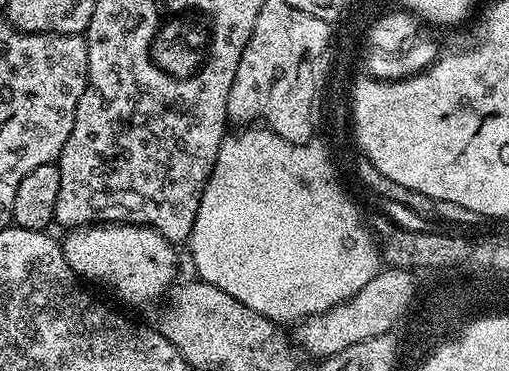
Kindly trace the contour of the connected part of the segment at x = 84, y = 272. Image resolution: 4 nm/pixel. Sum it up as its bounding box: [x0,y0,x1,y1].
[61,224,176,306]

